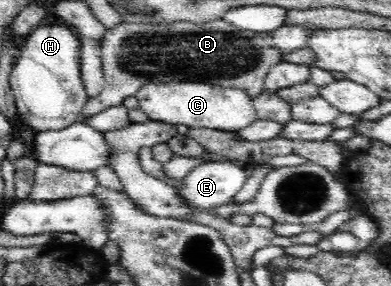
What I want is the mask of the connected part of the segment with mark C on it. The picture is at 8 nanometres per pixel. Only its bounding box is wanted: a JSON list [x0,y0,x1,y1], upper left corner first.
[136,82,256,132]

